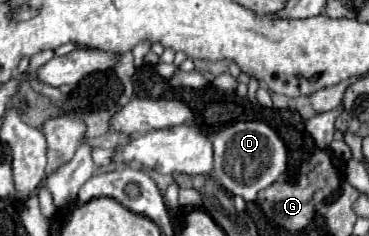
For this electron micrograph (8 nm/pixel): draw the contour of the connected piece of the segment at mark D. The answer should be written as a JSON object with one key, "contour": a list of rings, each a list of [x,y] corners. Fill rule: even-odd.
{"contour":[[[238,121],[212,137],[216,181],[244,201],[256,201],[258,191],[272,185],[286,171],[286,149],[280,137],[260,121]]]}

